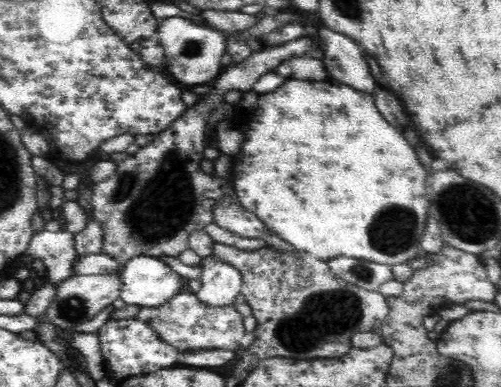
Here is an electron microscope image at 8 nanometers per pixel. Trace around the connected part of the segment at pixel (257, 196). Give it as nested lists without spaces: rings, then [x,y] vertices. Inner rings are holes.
[[[287,79],[278,89],[266,94],[258,94],[257,107],[254,109],[254,117],[248,125],[248,135],[242,147],[242,153],[236,157],[236,165],[232,171],[230,181],[234,184],[235,196],[239,204],[248,211],[254,209],[256,217],[263,221],[268,232],[275,233],[285,242],[294,245],[294,249],[308,252],[318,259],[334,259],[334,257],[344,256],[356,259],[368,259],[376,263],[383,263],[389,266],[397,263],[407,263],[415,258],[419,258],[422,253],[420,243],[424,237],[428,220],[428,205],[426,199],[428,189],[426,189],[426,169],[416,157],[414,147],[404,139],[402,131],[390,123],[378,113],[374,107],[374,99],[366,93],[354,91],[348,85],[328,85],[322,81],[308,83],[308,81],[298,81],[298,79]]]

